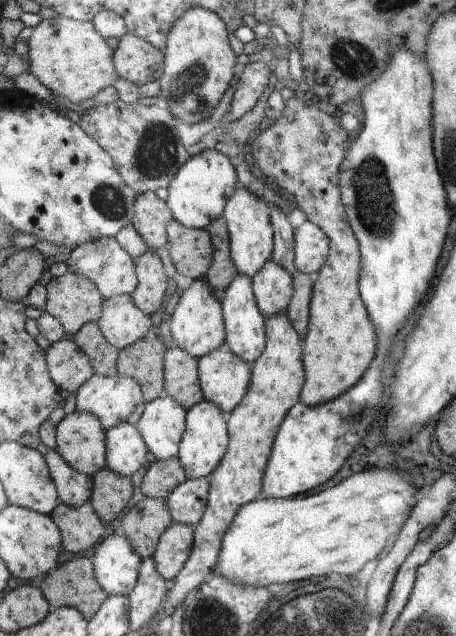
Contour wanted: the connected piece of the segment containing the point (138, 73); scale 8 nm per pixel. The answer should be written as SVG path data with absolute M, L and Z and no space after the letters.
M126 33L114 50L113 67L119 78L140 86L161 77L165 67L164 52L148 41Z

